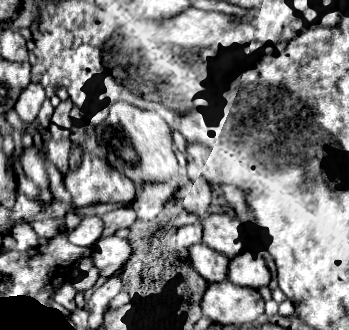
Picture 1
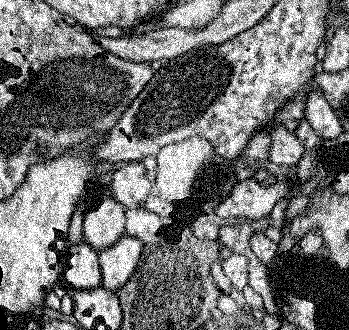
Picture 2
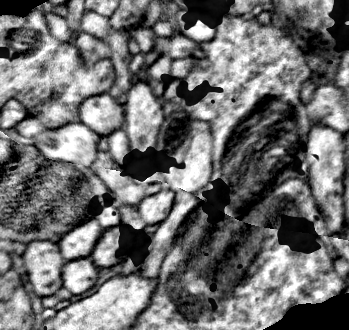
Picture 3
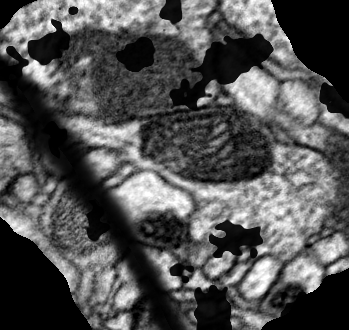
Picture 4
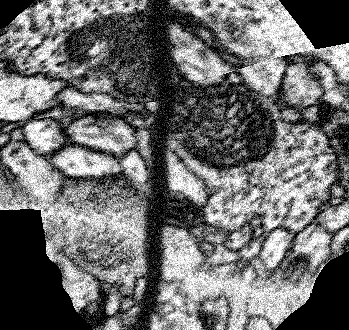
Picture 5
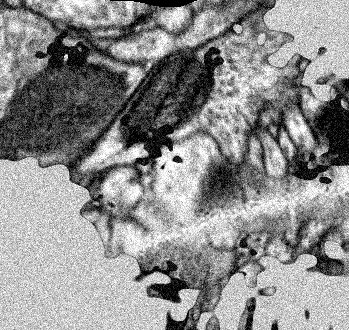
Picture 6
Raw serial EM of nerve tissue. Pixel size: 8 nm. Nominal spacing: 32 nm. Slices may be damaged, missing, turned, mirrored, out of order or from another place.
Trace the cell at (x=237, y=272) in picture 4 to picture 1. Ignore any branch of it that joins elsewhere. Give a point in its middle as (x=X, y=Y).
(x=46, y=111)

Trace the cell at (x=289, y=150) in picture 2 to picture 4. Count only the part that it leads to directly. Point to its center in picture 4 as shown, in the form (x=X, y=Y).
(x=221, y=263)

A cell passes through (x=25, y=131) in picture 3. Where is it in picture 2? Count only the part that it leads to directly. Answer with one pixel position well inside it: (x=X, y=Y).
(x=254, y=299)

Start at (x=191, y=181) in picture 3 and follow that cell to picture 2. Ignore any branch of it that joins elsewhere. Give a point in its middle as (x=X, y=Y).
(x=195, y=176)

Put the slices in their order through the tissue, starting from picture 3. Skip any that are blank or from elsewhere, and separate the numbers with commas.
3, 5, 4, 1, 6, 2

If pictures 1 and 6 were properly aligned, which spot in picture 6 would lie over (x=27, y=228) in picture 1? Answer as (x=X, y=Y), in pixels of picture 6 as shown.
(x=330, y=232)

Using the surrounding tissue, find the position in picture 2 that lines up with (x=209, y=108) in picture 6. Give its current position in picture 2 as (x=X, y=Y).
(x=214, y=112)

